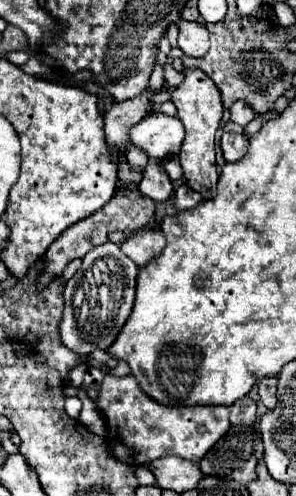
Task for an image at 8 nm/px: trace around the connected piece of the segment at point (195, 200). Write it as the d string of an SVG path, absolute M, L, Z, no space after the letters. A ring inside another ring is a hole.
M179 186L175 190L175 196L173 196L173 208L177 212L185 212L185 210L191 210L195 208L197 204L201 202L201 194L197 194L195 190L191 190L189 186Z

